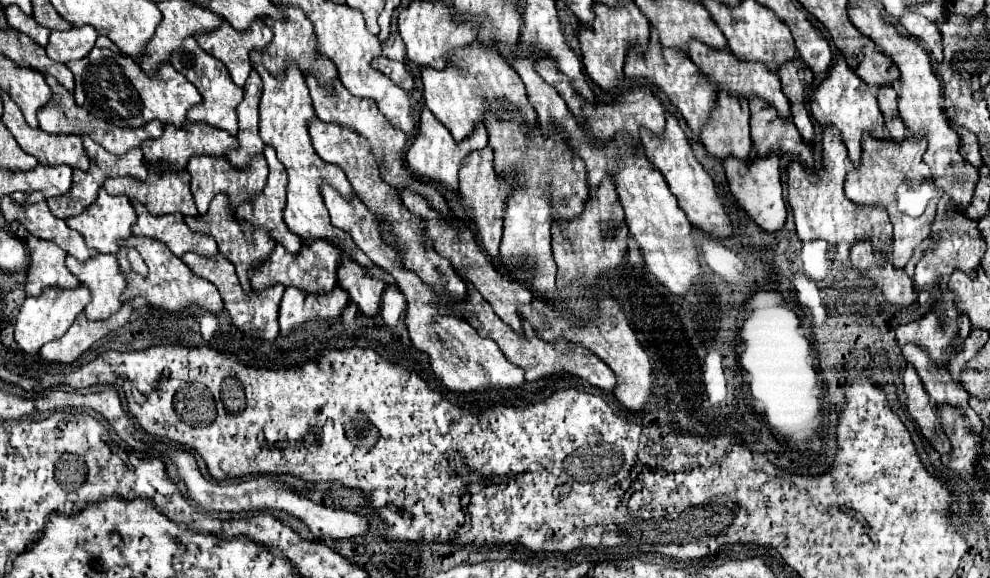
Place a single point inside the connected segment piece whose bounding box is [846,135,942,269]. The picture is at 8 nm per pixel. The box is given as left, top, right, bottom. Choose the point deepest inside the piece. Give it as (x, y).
(893, 175)

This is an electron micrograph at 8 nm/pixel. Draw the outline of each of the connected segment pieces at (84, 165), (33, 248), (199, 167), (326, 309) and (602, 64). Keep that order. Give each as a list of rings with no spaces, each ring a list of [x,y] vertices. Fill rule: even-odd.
[[[2,93],[2,99],[4,99],[4,115],[2,115],[4,125],[14,135],[18,145],[26,153],[34,155],[38,159],[38,163],[50,165],[50,167],[54,167],[54,165],[68,165],[68,167],[80,169],[80,171],[86,171],[90,167],[88,155],[84,151],[84,145],[82,145],[82,137],[76,137],[76,135],[50,135],[50,133],[44,133],[40,129],[30,129],[30,125],[26,125],[26,119],[24,119],[22,111],[18,109],[18,105],[10,97],[6,97],[6,93]]]
[[[28,235],[24,243],[30,253],[30,267],[26,281],[28,297],[38,297],[38,293],[50,287],[76,289],[80,285],[80,281],[64,265],[66,251],[62,251],[56,243],[38,239],[34,235]]]
[[[204,155],[192,157],[192,161],[188,161],[186,171],[192,177],[190,191],[192,191],[192,197],[194,197],[194,203],[196,203],[196,209],[198,209],[200,215],[206,215],[206,209],[208,209],[210,201],[218,193],[224,193],[228,197],[228,205],[230,205],[232,213],[236,213],[240,203],[250,201],[250,199],[258,197],[258,193],[262,193],[262,189],[266,187],[266,179],[268,179],[268,165],[266,165],[266,159],[262,155],[254,157],[252,163],[248,165],[248,169],[244,169],[244,171],[234,169],[228,163],[228,159],[224,159],[224,157],[208,157],[208,155],[206,157]]]
[[[286,289],[282,303],[280,303],[280,335],[288,337],[292,331],[296,331],[298,327],[306,325],[306,323],[314,323],[314,321],[336,321],[344,309],[348,307],[348,297],[342,289],[332,289],[326,295],[306,295],[300,289]]]
[[[622,3],[618,9],[610,9],[606,5],[594,5],[596,19],[592,23],[592,29],[580,27],[580,49],[582,49],[582,61],[588,77],[602,89],[602,91],[616,91],[622,85],[622,67],[628,55],[630,47],[642,49],[642,53],[648,49],[648,37],[650,37],[650,23],[640,13],[640,9],[634,3]]]

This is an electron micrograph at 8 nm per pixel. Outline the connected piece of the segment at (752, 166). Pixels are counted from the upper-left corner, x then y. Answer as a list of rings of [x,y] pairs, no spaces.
[[[770,155],[766,159],[752,157],[748,161],[738,161],[734,157],[728,157],[724,161],[724,169],[726,169],[726,179],[730,185],[730,191],[736,197],[738,205],[748,213],[748,217],[768,233],[780,231],[786,223],[786,205],[782,199],[778,157],[774,157],[774,155]]]

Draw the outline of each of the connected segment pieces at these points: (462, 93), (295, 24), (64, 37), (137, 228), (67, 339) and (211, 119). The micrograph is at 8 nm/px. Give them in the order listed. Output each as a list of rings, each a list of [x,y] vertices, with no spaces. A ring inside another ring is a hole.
[[[464,47],[458,49],[452,57],[446,69],[436,71],[430,67],[422,69],[422,83],[424,83],[424,101],[426,107],[434,113],[434,117],[448,127],[454,141],[460,143],[468,135],[474,133],[478,123],[486,121],[486,113],[492,111],[500,119],[516,119],[522,117],[522,125],[526,125],[530,131],[536,129],[536,111],[528,101],[526,87],[518,73],[506,65],[506,61],[500,57],[500,53],[490,47],[488,51]],[[506,103],[516,105],[516,111],[508,111]]]
[[[288,7],[284,11],[286,11],[286,21],[272,21],[274,39],[272,39],[270,47],[266,47],[264,51],[250,51],[252,65],[264,65],[268,69],[268,73],[272,73],[272,77],[282,81],[282,79],[286,79],[288,63],[296,63],[304,75],[316,77],[316,81],[328,93],[334,93],[334,81],[338,79],[338,73],[336,73],[336,67],[316,51],[316,37],[314,37],[312,23],[298,7]]]
[[[90,25],[72,27],[68,31],[52,31],[46,53],[52,61],[68,63],[88,55],[96,39],[98,39],[98,31]]]
[[[134,203],[134,209],[138,215],[136,225],[132,227],[134,235],[144,235],[144,237],[162,241],[176,257],[182,257],[188,251],[198,253],[202,257],[218,255],[216,241],[202,233],[192,233],[180,213],[154,217],[146,209],[142,209],[140,203]]]
[[[126,301],[118,313],[114,313],[112,317],[108,317],[104,321],[88,321],[86,315],[80,313],[62,339],[46,343],[38,351],[38,359],[56,361],[56,363],[72,363],[72,361],[76,361],[98,339],[106,337],[110,331],[120,329],[128,321],[130,313],[132,313],[130,301]]]
[[[194,37],[184,39],[182,49],[178,53],[174,53],[172,57],[172,67],[180,73],[184,73],[184,77],[188,81],[192,81],[196,85],[196,89],[202,95],[202,103],[194,105],[188,113],[188,121],[190,123],[206,123],[210,127],[216,129],[224,129],[230,135],[238,133],[238,117],[236,117],[236,107],[242,101],[242,89],[236,87],[228,75],[228,69],[212,55],[208,55],[206,51],[202,51],[196,43]]]

